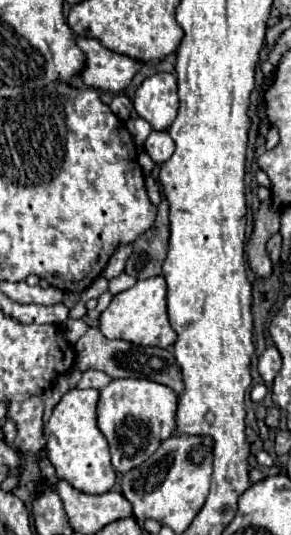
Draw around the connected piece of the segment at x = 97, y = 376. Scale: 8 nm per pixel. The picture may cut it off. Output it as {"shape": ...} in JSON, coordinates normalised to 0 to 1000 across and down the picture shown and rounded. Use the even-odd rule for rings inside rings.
{"shape":[[[292,693],[285,697],[285,705],[278,705],[278,712],[265,716],[265,723],[271,727],[333,727],[333,731],[347,731],[347,727],[361,727],[368,720],[375,720],[375,705],[354,697],[354,693]]]}

